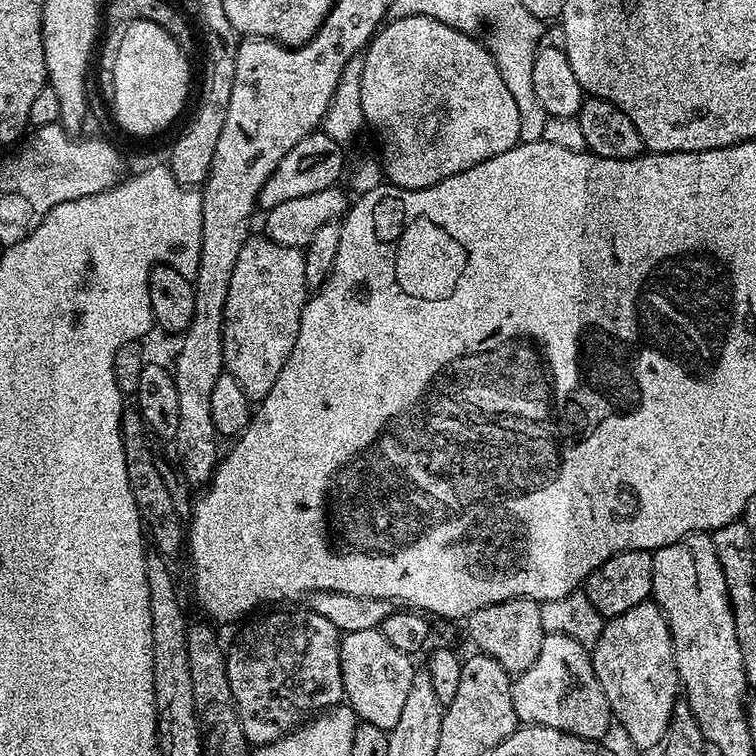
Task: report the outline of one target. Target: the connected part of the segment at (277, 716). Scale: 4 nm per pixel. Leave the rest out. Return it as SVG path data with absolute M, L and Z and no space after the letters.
M305 610L305 612L272 612L269 616L259 616L252 618L257 618L257 620L249 619L243 625L245 628L230 641L226 648L226 652L236 652L242 657L241 660L232 660L232 664L226 662L226 674L230 674L230 690L241 688L236 697L238 718L242 722L242 730L246 734L246 738L256 746L273 744L278 738L285 736L287 732L295 732L309 718L315 717L329 708L337 707L345 699L344 687L342 686L342 658L340 657L340 637L342 634L338 630L338 626L334 626L334 622L330 622L330 618L322 618L322 614L311 610Z

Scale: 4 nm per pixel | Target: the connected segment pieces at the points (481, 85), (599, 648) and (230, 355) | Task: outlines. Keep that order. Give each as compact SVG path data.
M401 16L385 23L377 31L367 45L362 59L362 110L364 111L364 123L370 129L376 131L380 139L380 156L387 183L397 184L399 188L418 190L429 188L462 170L470 170L478 162L486 158L494 158L494 154L502 154L513 146L521 143L520 127L518 126L518 106L514 102L510 90L506 90L506 82L502 82L502 74L498 74L498 66L494 58L484 49L484 45L465 32L454 30L446 26L446 22L438 22L429 16Z
M647 599L638 606L630 606L626 614L611 617L605 623L598 642L590 650L590 655L594 674L606 694L615 723L624 727L625 734L637 744L637 749L654 746L654 742L658 742L670 726L672 711L682 688L672 653L672 635L662 610L651 599Z
M260 234L249 235L242 246L242 254L238 254L238 262L234 262L234 274L230 274L230 290L226 294L224 366L227 375L235 378L238 386L252 402L263 400L266 394L270 394L270 386L278 382L278 374L282 374L282 366L286 366L294 350L300 325L300 309L304 307L309 295L303 251L298 248L278 246L274 241Z

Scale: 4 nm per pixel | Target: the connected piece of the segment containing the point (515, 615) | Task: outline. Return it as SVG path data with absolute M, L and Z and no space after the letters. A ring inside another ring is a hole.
M507 599L476 610L465 619L464 626L471 640L483 655L497 660L509 675L517 676L534 664L545 638L541 603L532 599Z

